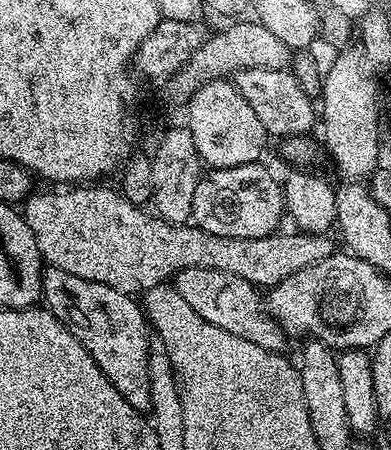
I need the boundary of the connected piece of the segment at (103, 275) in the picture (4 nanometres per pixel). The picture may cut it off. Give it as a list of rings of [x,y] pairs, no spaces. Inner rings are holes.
[[[71,187],[68,188],[71,189],[68,193],[39,193],[39,191],[35,191],[26,201],[22,202],[21,212],[25,223],[29,223],[29,231],[33,231],[33,239],[37,239],[37,247],[41,251],[44,262],[50,268],[69,271],[69,275],[77,275],[77,279],[89,279],[93,283],[105,283],[105,287],[113,287],[113,291],[142,295],[148,293],[153,287],[168,284],[176,273],[186,269],[216,269],[217,271],[225,271],[229,275],[237,275],[237,279],[245,279],[256,287],[270,287],[280,285],[285,279],[289,279],[289,275],[297,275],[297,271],[305,271],[305,267],[313,267],[313,263],[321,263],[321,259],[329,259],[337,249],[337,245],[330,241],[330,236],[327,233],[301,233],[298,231],[283,233],[284,231],[276,231],[270,233],[267,237],[218,237],[191,223],[170,225],[168,221],[163,221],[158,215],[152,215],[150,212],[148,212],[149,214],[143,213],[147,211],[144,211],[140,206],[129,203],[129,199],[125,199],[123,194],[114,188],[111,188],[112,190],[95,188],[99,187]]]

